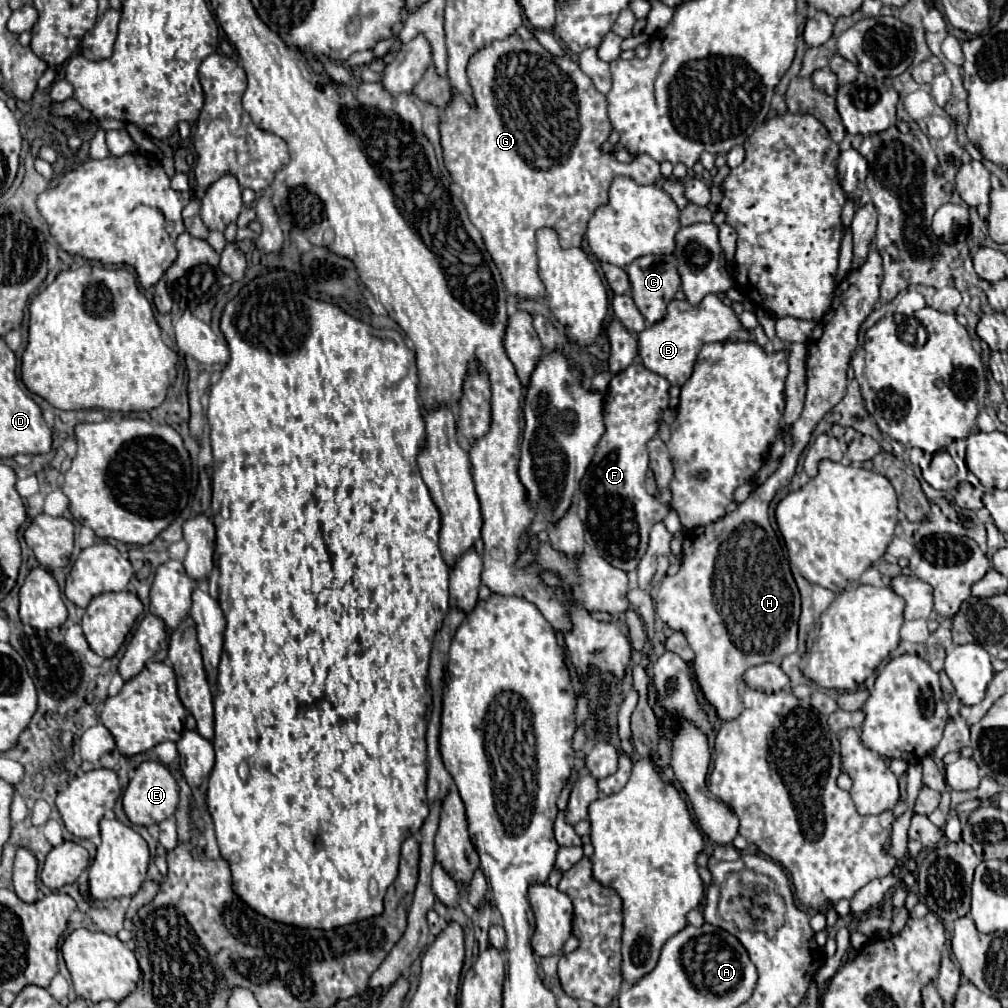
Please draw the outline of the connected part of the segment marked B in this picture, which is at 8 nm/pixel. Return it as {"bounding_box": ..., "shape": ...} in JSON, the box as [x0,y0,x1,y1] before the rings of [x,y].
{"bounding_box":[637,296,749,386],"shape":[[[705,296],[699,306],[691,306],[687,300],[671,300],[665,318],[637,334],[639,360],[647,370],[667,378],[671,386],[683,386],[693,372],[697,354],[703,344],[721,340],[747,340],[747,336],[749,334],[741,328],[731,306],[723,304],[719,296]]]}

